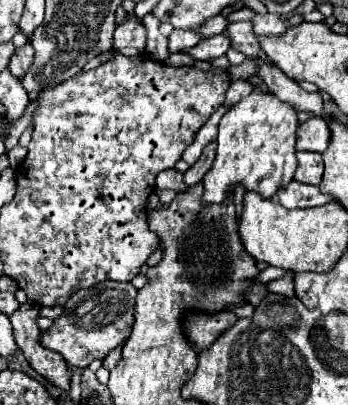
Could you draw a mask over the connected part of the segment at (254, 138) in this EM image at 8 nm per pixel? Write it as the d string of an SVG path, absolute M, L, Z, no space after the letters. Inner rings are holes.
M254 87L248 99L242 99L240 103L232 105L232 109L220 119L216 137L216 159L202 181L204 205L224 203L224 199L236 185L242 185L246 191L254 191L264 199L272 199L294 177L296 131L296 109L288 107L288 103L280 103L272 93L262 93L258 87Z

